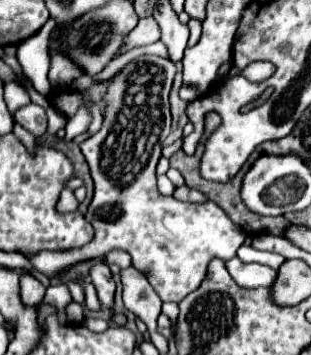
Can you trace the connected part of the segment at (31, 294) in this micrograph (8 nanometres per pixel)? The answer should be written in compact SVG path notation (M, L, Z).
M20 273L20 297L22 301L26 301L28 305L36 305L38 301L42 301L46 287L30 273Z

